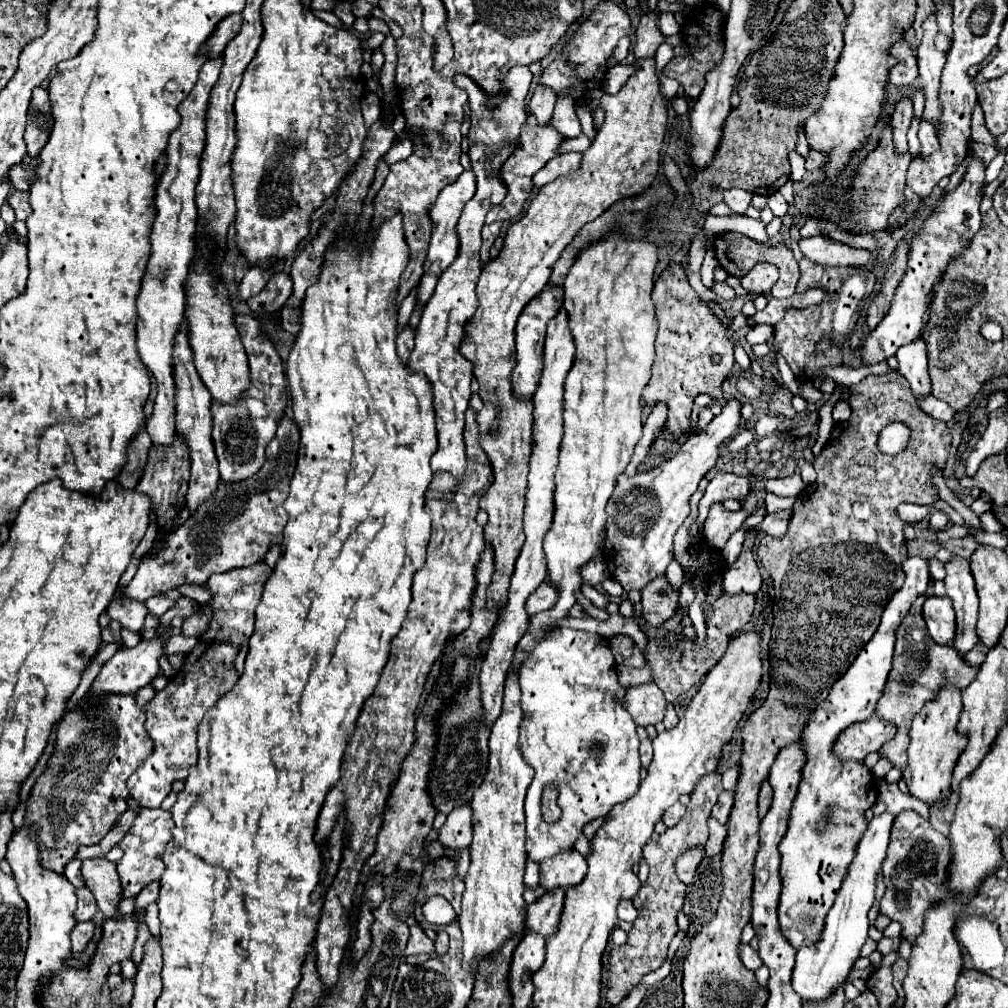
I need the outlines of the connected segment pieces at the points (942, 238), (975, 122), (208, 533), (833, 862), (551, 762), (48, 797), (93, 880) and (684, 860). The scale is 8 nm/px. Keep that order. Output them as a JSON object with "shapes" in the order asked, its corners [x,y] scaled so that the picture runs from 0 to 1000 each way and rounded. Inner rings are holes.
{"shapes":[[[[961,157],[959,173],[953,181],[953,185],[938,192],[930,204],[926,206],[926,212],[916,220],[914,228],[910,230],[904,250],[902,250],[902,260],[900,260],[900,270],[886,294],[884,306],[880,313],[872,319],[872,323],[858,335],[856,339],[856,361],[868,361],[874,357],[880,357],[890,349],[892,343],[908,337],[916,325],[916,312],[920,308],[922,292],[932,276],[932,272],[939,266],[939,262],[955,248],[961,244],[965,232],[973,226],[973,212],[971,212],[971,200],[973,200],[973,187],[977,185],[977,165],[967,157]]],[[[969,101],[967,109],[965,109],[965,119],[963,119],[963,137],[969,139],[969,141],[979,141],[979,143],[985,143],[987,137],[977,129],[977,123],[975,123],[975,109]]],[[[281,413],[275,425],[275,433],[265,442],[265,456],[261,464],[245,478],[235,478],[235,480],[219,478],[213,492],[205,496],[201,504],[197,504],[197,508],[191,510],[182,522],[178,522],[174,530],[170,530],[170,534],[166,534],[166,542],[162,542],[162,546],[158,546],[154,554],[146,554],[146,552],[140,554],[134,573],[124,583],[116,583],[114,593],[142,597],[144,593],[160,590],[164,585],[170,585],[178,579],[203,579],[205,573],[213,567],[225,567],[231,563],[249,562],[253,558],[259,558],[267,542],[279,540],[281,536],[281,524],[285,520],[285,508],[281,504],[281,498],[287,490],[287,476],[293,466],[295,444],[297,444],[297,425],[293,423],[289,415]]],[[[900,554],[896,558],[898,579],[888,587],[884,597],[878,601],[870,629],[856,641],[844,663],[826,679],[820,694],[805,708],[795,734],[799,736],[801,758],[797,762],[797,772],[793,778],[793,788],[787,796],[785,813],[781,827],[773,837],[775,845],[775,895],[773,895],[773,917],[779,931],[789,938],[803,938],[813,933],[816,913],[828,895],[830,883],[840,867],[840,859],[848,849],[848,841],[856,825],[860,823],[858,804],[870,794],[870,780],[866,768],[854,756],[834,756],[824,748],[826,736],[840,720],[860,714],[868,706],[868,698],[876,688],[880,677],[888,641],[888,629],[896,613],[900,611],[904,599],[920,587],[924,577],[920,556]],[[801,897],[805,907],[799,909],[801,915],[793,915],[783,907],[785,899]]],[[[553,623],[547,629],[543,629],[543,633],[533,639],[527,647],[527,651],[521,655],[521,659],[517,661],[515,667],[515,679],[517,679],[517,702],[519,702],[519,716],[517,716],[517,732],[515,732],[515,740],[517,746],[521,750],[521,754],[531,762],[531,770],[529,776],[523,784],[523,792],[521,792],[521,812],[523,812],[523,849],[529,855],[539,855],[541,851],[549,851],[551,847],[559,847],[570,841],[570,835],[574,829],[578,829],[578,819],[590,812],[598,812],[604,808],[604,804],[612,798],[618,796],[622,792],[626,792],[626,788],[630,788],[630,784],[634,782],[634,774],[636,774],[636,754],[634,754],[634,730],[630,726],[630,716],[626,716],[626,708],[622,708],[622,704],[618,704],[618,688],[622,687],[614,675],[612,675],[612,667],[610,667],[610,653],[604,645],[604,635],[594,631],[594,629],[586,629],[586,627],[578,627],[578,625],[568,625],[568,623]],[[541,780],[551,780],[555,786],[553,798],[557,802],[557,812],[553,815],[541,815],[539,808],[537,808],[537,790]]],[[[106,690],[106,692],[98,692],[98,694],[94,696],[94,702],[92,702],[92,710],[90,710],[90,712],[84,712],[84,710],[82,710],[82,704],[78,704],[78,700],[80,700],[82,694],[84,694],[84,692],[80,692],[80,694],[76,696],[76,702],[70,704],[70,706],[63,712],[63,716],[59,716],[55,748],[51,750],[51,754],[49,754],[49,762],[45,764],[45,768],[43,768],[43,770],[37,774],[37,778],[33,780],[33,784],[31,784],[31,792],[27,794],[25,815],[27,815],[27,817],[37,817],[37,819],[41,819],[39,827],[31,827],[31,831],[37,829],[37,835],[39,835],[39,841],[41,841],[41,853],[43,853],[43,859],[49,861],[49,863],[55,863],[55,865],[63,865],[64,857],[74,849],[74,845],[76,845],[76,841],[78,841],[80,837],[96,837],[96,835],[100,835],[100,831],[114,819],[116,810],[118,810],[120,806],[126,804],[126,796],[124,796],[124,794],[128,792],[126,772],[132,768],[132,764],[134,764],[134,762],[146,752],[146,748],[150,748],[150,744],[152,744],[152,736],[150,736],[150,732],[148,732],[148,728],[144,726],[144,720],[142,720],[142,716],[144,716],[144,706],[142,706],[142,702],[138,702],[138,700],[134,698],[134,692],[132,692],[132,690]]],[[[104,851],[82,853],[80,867],[84,879],[90,881],[90,885],[94,887],[100,905],[106,911],[116,911],[116,897],[120,893],[120,875],[114,863],[114,855],[108,855]]],[[[682,843],[680,847],[676,847],[676,849],[674,849],[674,853],[672,853],[672,857],[670,857],[670,863],[672,863],[672,867],[674,867],[676,875],[686,877],[688,867],[689,867],[691,857],[695,855],[697,847],[699,847],[697,843]]]]}

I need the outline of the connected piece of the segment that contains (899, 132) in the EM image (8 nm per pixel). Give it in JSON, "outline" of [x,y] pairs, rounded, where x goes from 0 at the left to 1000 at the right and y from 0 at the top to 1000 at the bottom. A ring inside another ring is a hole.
{"outline":[[[896,93],[886,109],[884,115],[884,125],[886,125],[886,141],[888,141],[888,149],[892,153],[900,151],[900,129],[906,117],[906,105],[904,105],[904,97],[900,93]]]}

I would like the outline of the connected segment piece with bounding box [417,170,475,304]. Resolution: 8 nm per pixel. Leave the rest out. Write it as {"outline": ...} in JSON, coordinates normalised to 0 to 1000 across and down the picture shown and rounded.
{"outline":[[[461,169],[447,185],[441,185],[432,200],[432,204],[428,206],[428,218],[432,220],[430,224],[430,236],[428,236],[428,244],[426,244],[426,252],[424,252],[424,258],[422,258],[422,272],[416,280],[416,290],[414,290],[414,302],[422,302],[430,288],[432,288],[432,282],[436,278],[436,274],[439,272],[439,268],[451,258],[453,254],[453,230],[451,230],[451,224],[453,224],[453,218],[457,214],[457,208],[461,204],[461,200],[465,200],[467,192],[471,192],[471,173],[469,169]]]}

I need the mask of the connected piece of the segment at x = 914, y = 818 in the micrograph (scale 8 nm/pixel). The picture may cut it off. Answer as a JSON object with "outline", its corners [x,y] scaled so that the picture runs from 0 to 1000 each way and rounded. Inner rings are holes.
{"outline":[[[896,804],[888,810],[880,853],[876,855],[876,873],[880,885],[874,893],[874,907],[896,917],[896,929],[902,935],[914,927],[916,905],[924,895],[936,889],[936,873],[941,857],[941,831],[932,827],[916,810],[908,804]]]}

